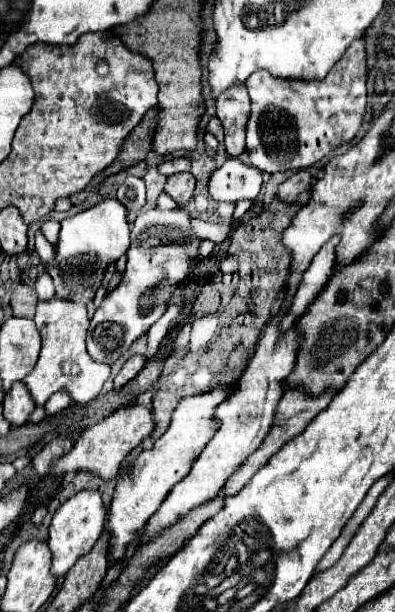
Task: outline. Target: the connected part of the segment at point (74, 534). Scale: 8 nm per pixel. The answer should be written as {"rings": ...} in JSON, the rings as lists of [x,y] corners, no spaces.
{"rings":[[[84,489],[78,491],[74,497],[70,497],[66,503],[58,507],[58,511],[52,517],[50,523],[50,537],[48,547],[52,551],[52,573],[56,577],[62,577],[68,573],[70,567],[78,561],[82,551],[90,551],[90,547],[96,543],[98,535],[104,531],[104,519],[106,519],[106,505],[102,501],[102,493],[96,489]]]}

